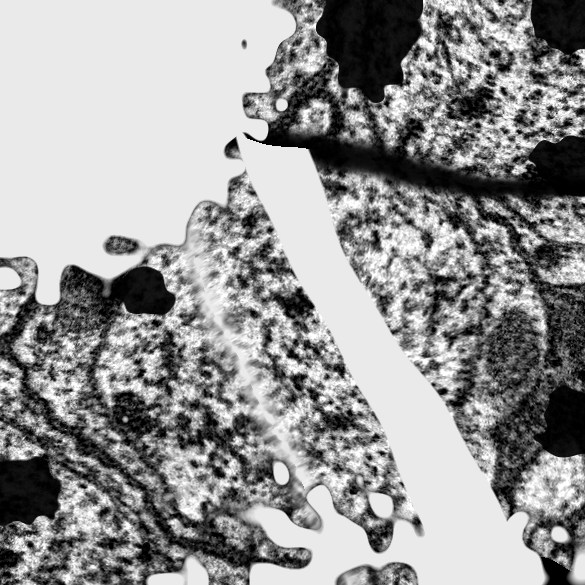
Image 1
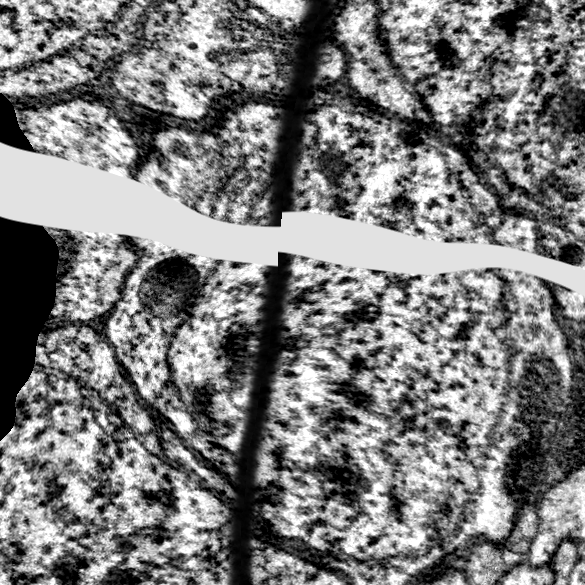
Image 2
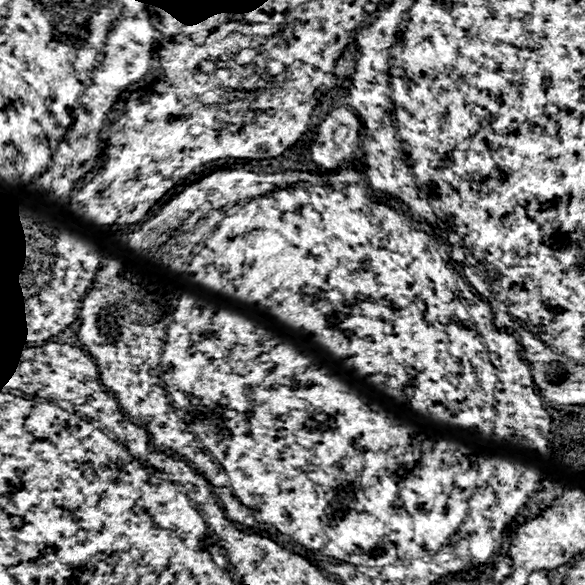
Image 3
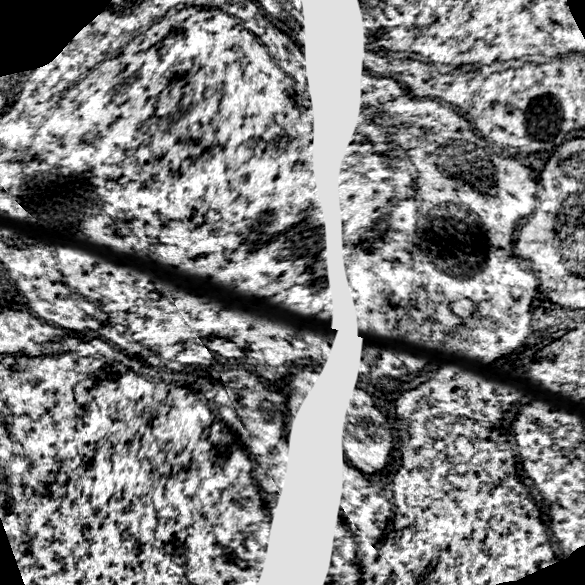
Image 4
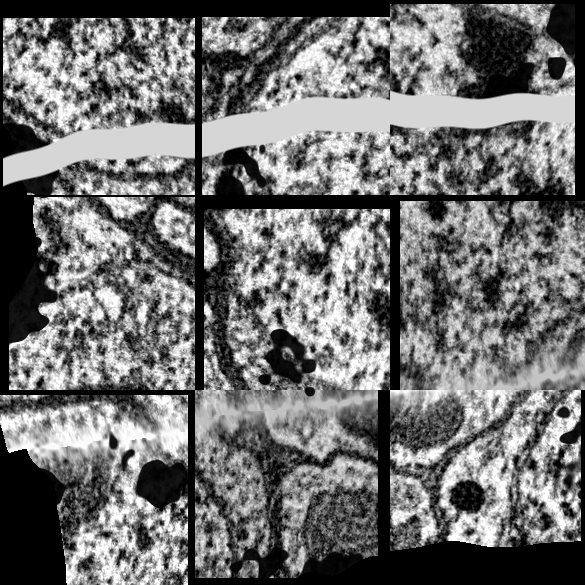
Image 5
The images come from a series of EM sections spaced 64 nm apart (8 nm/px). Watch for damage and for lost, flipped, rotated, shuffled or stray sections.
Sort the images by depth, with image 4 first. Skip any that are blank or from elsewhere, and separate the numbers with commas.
4, 5, 3, 1, 2

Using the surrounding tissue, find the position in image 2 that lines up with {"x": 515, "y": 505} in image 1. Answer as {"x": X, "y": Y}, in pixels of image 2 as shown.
{"x": 534, "y": 532}

